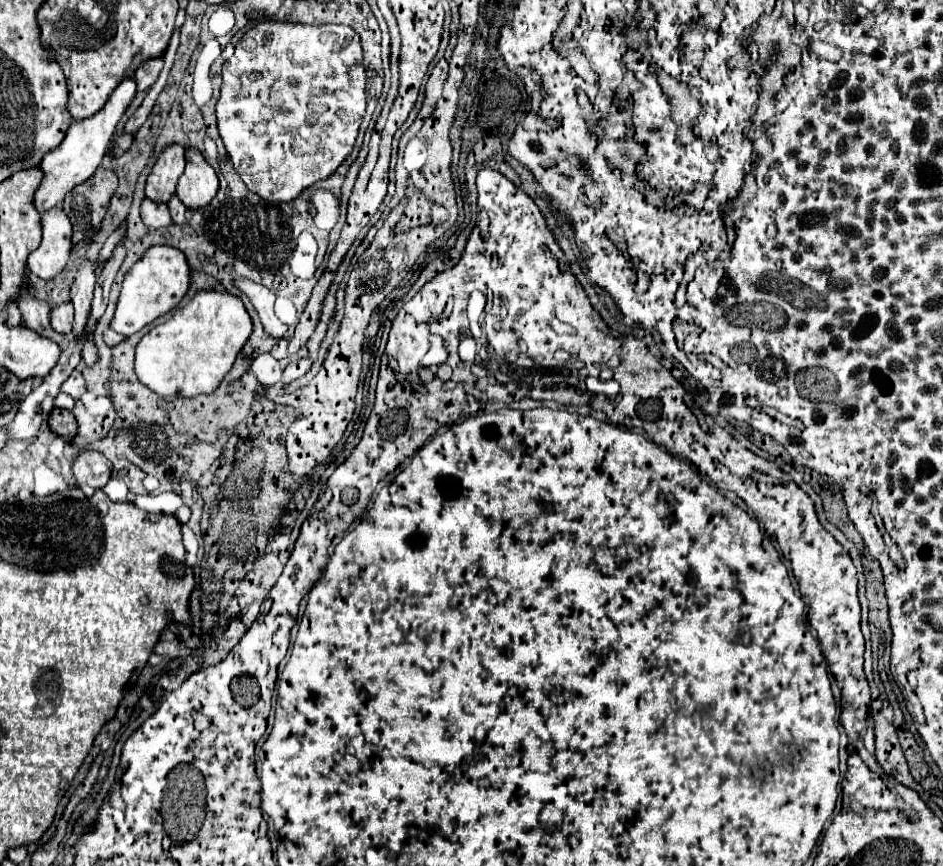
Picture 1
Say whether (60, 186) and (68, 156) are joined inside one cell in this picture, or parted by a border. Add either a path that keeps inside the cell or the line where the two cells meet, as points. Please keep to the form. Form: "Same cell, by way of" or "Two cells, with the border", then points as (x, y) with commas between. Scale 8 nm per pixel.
Same cell, by way of (69, 169)

